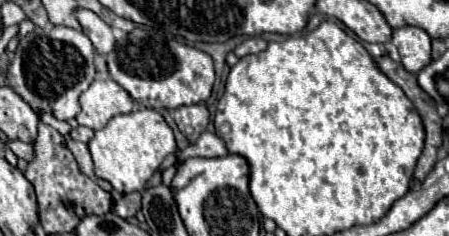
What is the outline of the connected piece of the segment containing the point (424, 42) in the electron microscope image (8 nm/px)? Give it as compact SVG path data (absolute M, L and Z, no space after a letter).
M401 27L392 33L391 43L401 55L407 71L417 73L431 63L431 37L421 27Z

